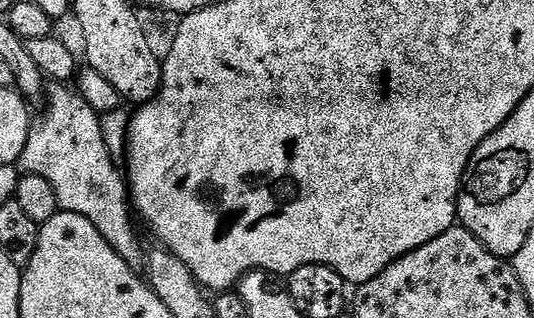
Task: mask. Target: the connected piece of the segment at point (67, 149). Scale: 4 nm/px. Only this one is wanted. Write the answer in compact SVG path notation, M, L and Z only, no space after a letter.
M67 84L52 85L46 91L46 102L43 123L32 125L17 163L18 169L21 168L23 174L42 176L53 187L60 210L85 216L131 270L142 271L145 248L139 244L139 236L131 223L129 187L120 163L115 162L113 156L109 156L109 148L105 148L99 123L101 115L85 104L78 89Z

